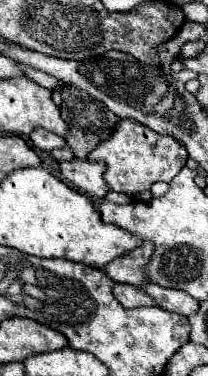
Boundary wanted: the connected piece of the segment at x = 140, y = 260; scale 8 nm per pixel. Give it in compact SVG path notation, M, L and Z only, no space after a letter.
M143 242L137 250L125 254L123 258L115 258L109 262L103 272L111 276L115 282L125 282L125 284L135 284L135 286L147 286L147 274L143 274L143 266L149 262L151 254L155 250L153 242Z

